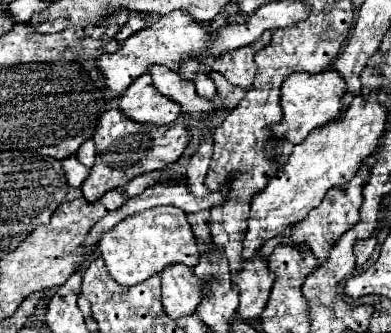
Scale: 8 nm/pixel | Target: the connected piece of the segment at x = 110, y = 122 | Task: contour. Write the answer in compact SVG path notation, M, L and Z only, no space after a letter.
M117 107L109 109L99 119L97 129L93 133L93 141L97 147L97 161L95 161L93 169L89 171L89 177L81 185L83 197L87 201L97 201L107 191L113 191L113 189L129 183L137 175L165 169L167 165L175 163L183 155L189 139L191 139L191 135L189 135L187 123L181 119L167 123L167 125L145 125L145 123L131 121Z

